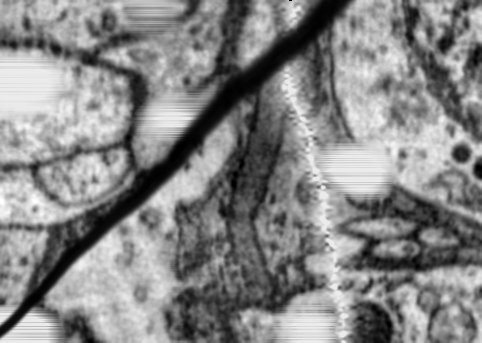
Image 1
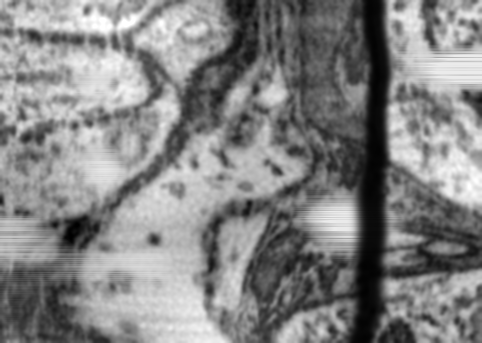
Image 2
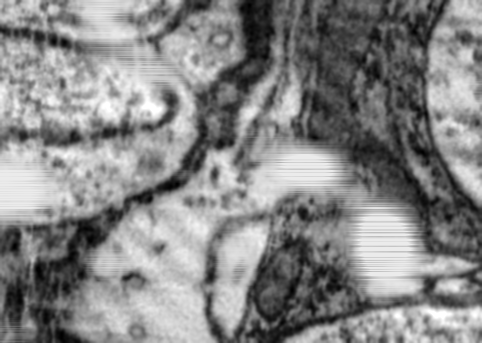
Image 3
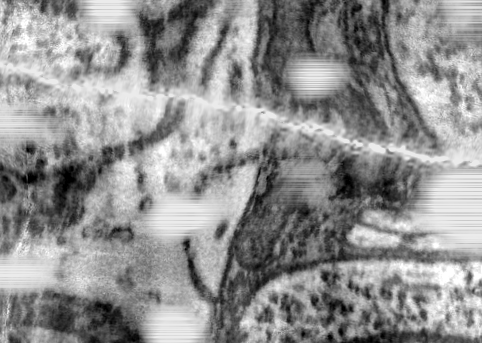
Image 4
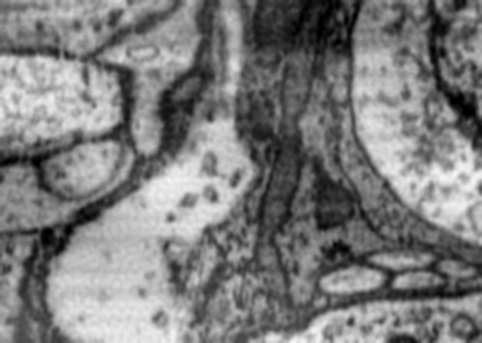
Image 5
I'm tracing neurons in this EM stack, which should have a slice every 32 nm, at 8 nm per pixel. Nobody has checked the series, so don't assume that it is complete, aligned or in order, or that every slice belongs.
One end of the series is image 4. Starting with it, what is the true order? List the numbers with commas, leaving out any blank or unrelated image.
4, 3, 2, 5, 1

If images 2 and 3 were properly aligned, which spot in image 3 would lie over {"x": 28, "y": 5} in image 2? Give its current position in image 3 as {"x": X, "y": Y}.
{"x": 60, "y": 7}

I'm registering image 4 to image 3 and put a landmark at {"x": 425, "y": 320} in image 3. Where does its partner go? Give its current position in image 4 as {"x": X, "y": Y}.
{"x": 414, "y": 275}

